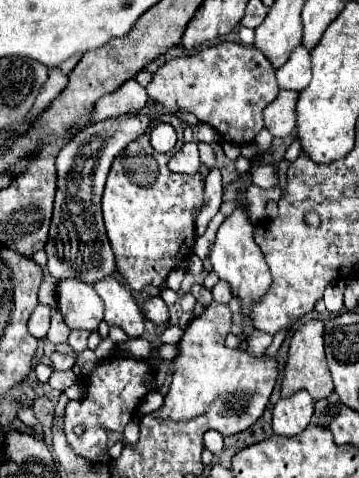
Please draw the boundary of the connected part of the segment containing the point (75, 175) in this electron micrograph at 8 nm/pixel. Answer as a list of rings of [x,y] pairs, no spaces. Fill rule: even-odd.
[[[124,114],[94,122],[80,130],[58,154],[58,190],[54,202],[54,216],[50,236],[44,246],[48,254],[46,272],[62,282],[64,278],[80,278],[82,282],[96,284],[116,274],[114,254],[104,230],[100,200],[112,160],[138,136],[144,134],[150,120],[146,114]]]

